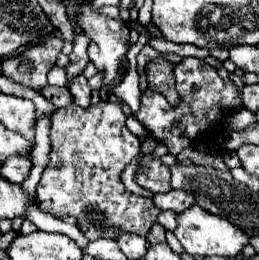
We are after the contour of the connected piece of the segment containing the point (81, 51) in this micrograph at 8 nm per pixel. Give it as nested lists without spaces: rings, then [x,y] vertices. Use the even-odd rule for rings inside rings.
[[[79,32],[79,34],[75,36],[75,42],[73,42],[73,52],[69,54],[69,64],[67,64],[67,68],[65,68],[65,72],[67,72],[67,88],[69,88],[71,80],[73,80],[75,76],[83,74],[85,66],[89,64],[87,44],[89,44],[89,42],[85,42],[85,34],[81,34],[81,32]]]

